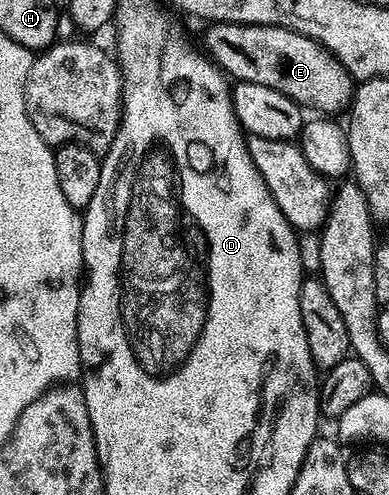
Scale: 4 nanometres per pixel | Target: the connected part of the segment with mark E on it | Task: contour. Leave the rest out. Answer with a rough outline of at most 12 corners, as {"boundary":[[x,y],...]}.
{"boundary":[[213,22],[208,59],[242,84],[344,113],[353,77],[283,26]]}

